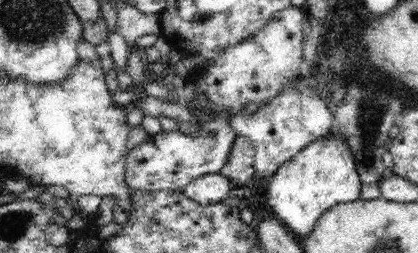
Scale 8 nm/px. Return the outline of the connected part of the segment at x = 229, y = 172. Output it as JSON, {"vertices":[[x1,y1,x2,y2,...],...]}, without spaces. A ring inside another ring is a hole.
{"vertices":[[237,136,230,149,226,164,222,165,222,174,232,185,246,185,254,178,255,146,249,138]]}

